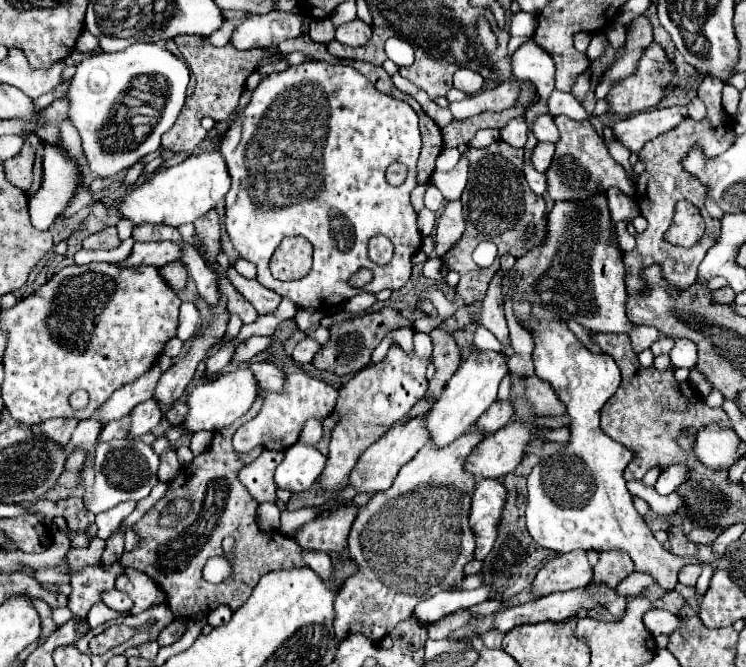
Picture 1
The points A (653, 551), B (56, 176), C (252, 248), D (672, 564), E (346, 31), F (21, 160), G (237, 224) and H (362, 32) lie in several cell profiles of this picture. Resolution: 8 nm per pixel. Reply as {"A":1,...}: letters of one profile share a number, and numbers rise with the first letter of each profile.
{"A":1,"B":2,"C":3,"D":1,"E":4,"F":5,"G":3,"H":4}

